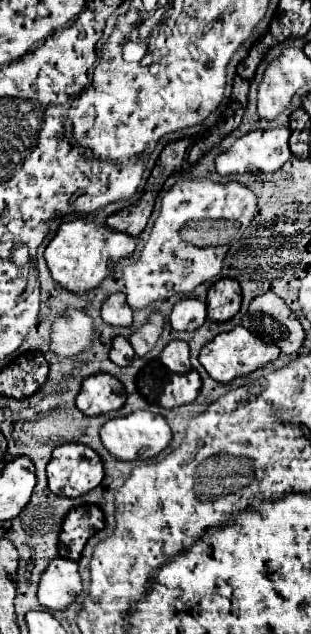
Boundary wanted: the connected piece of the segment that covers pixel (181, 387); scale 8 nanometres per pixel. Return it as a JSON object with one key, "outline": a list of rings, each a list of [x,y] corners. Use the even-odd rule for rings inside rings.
{"outline":[[[191,371],[187,375],[171,375],[169,383],[165,385],[159,405],[163,409],[177,409],[177,407],[189,405],[201,393],[201,385],[203,381],[197,371]]]}

